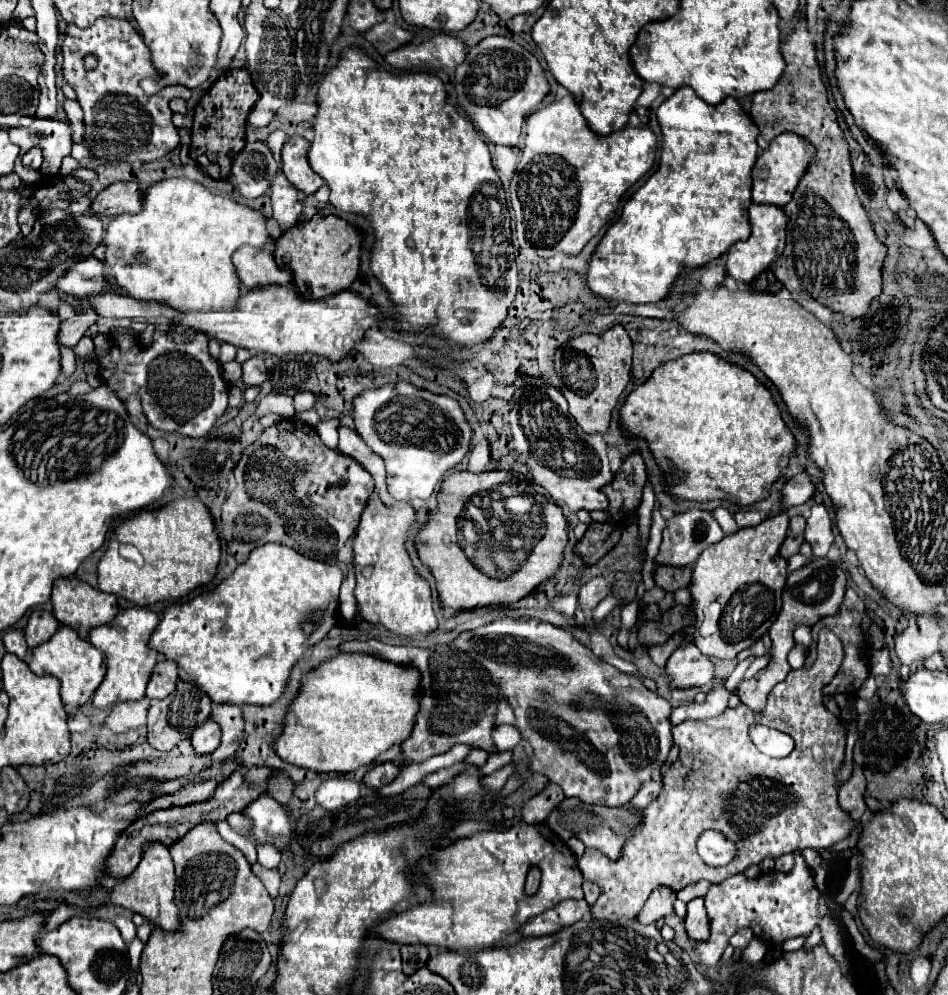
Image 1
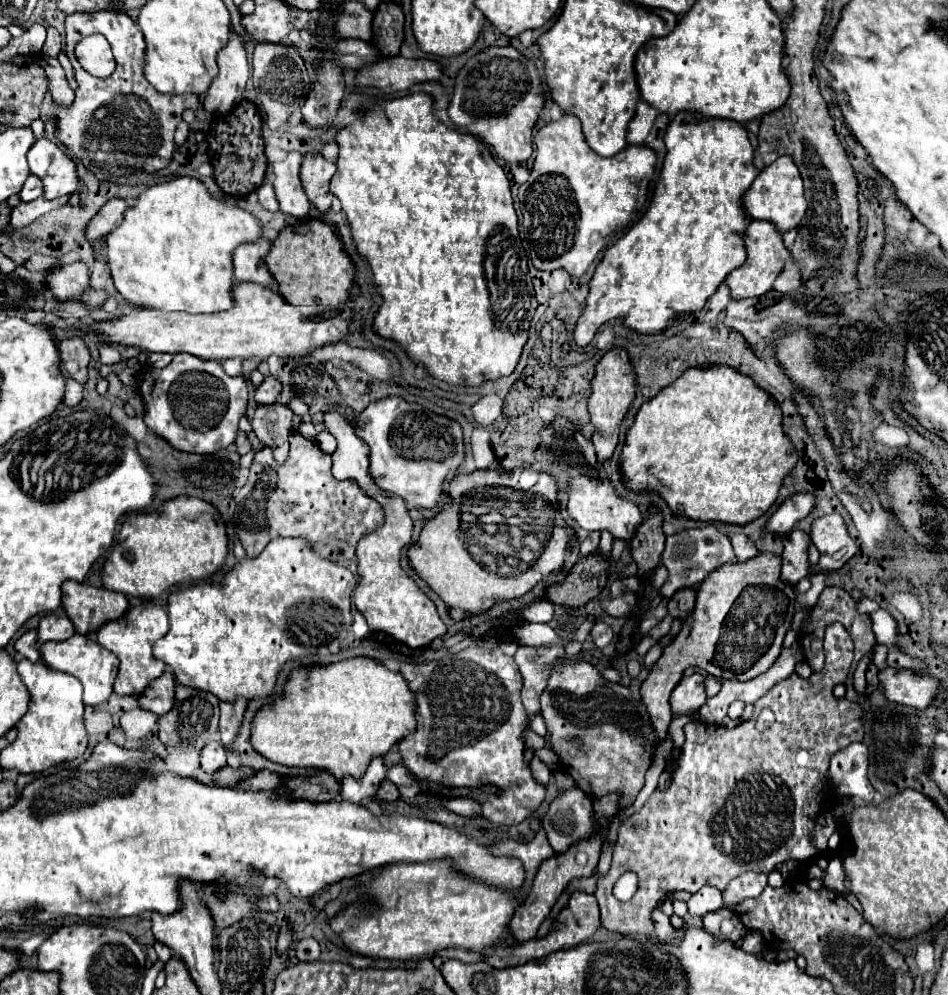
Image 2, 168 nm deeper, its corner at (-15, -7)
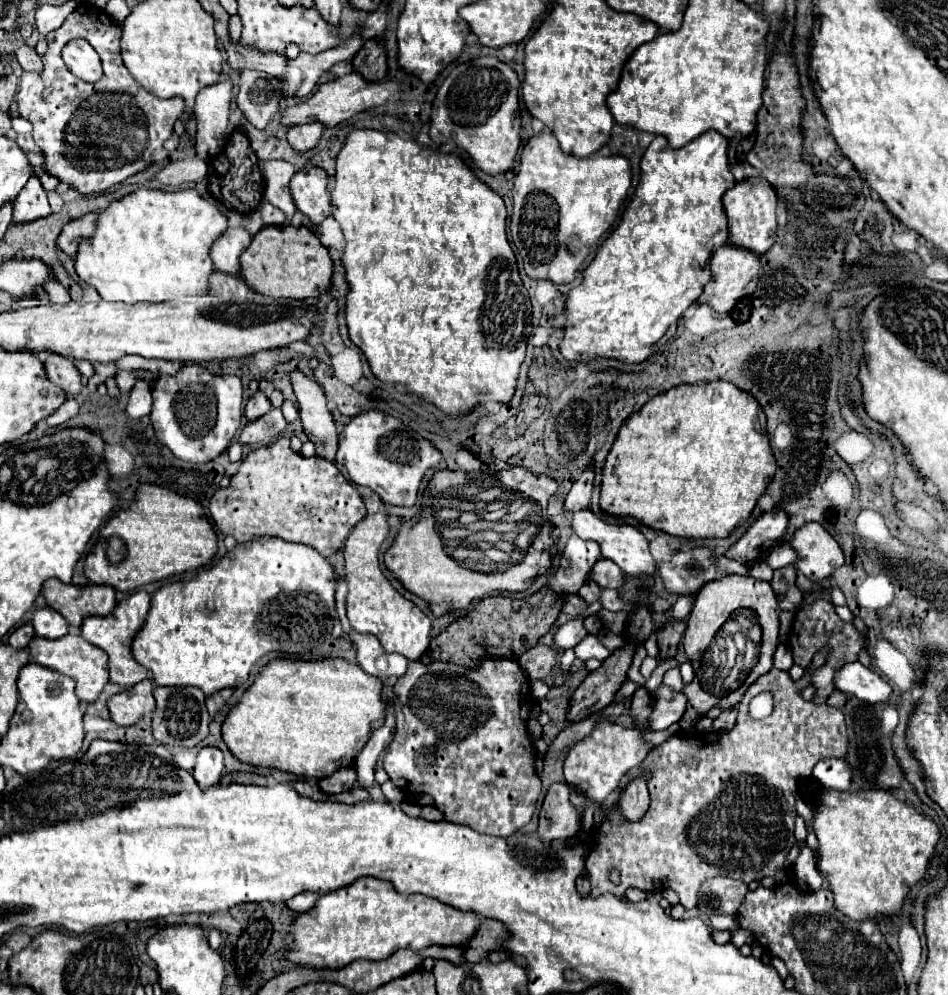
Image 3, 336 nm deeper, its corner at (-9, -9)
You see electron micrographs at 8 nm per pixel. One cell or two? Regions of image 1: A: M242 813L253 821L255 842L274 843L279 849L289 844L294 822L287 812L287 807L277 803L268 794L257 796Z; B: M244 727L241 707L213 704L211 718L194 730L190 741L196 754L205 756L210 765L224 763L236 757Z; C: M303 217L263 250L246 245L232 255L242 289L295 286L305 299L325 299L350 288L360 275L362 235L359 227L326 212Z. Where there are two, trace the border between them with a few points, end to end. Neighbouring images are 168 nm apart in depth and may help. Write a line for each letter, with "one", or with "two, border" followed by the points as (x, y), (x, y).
A: one
B: two, border (211, 717), (222, 732), (217, 747), (205, 756)
C: two, border (273, 245), (271, 249), (273, 257), (282, 266), (291, 271), (294, 284)

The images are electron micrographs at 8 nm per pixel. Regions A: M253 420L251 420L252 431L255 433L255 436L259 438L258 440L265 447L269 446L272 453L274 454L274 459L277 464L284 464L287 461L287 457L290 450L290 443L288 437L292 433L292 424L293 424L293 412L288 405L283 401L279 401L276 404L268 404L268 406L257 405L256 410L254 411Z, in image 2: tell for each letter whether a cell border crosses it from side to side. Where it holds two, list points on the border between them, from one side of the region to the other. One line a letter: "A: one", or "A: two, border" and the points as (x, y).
A: one

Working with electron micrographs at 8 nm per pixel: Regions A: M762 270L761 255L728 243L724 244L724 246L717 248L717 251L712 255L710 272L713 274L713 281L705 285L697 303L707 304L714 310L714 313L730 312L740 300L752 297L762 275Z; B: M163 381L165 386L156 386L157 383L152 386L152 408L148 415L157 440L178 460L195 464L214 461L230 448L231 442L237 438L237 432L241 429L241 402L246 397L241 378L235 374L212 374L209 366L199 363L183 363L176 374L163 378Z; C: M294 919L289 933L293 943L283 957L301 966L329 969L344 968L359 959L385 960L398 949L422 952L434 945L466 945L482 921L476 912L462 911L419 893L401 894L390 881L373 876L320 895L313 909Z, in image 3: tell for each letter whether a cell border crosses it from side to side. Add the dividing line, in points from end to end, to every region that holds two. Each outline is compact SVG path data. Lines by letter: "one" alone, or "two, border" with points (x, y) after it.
A: one
B: one
C: one

